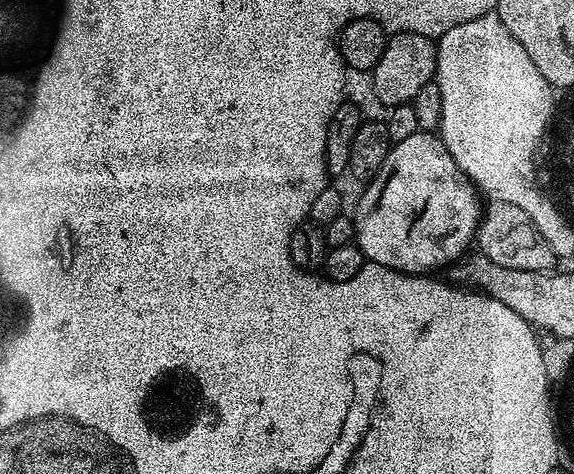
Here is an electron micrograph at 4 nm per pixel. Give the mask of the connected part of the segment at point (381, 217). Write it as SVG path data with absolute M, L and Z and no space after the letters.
M420 129L416 133L412 133L412 137L404 137L404 141L393 144L378 175L367 182L364 189L366 192L359 197L358 208L352 211L352 218L354 221L354 243L361 249L362 256L369 262L391 267L393 271L403 271L405 275L426 275L427 273L434 273L437 267L449 268L471 250L480 226L480 203L478 207L480 195L474 184L470 182L470 178L458 168L456 161L452 161L452 153L448 153L448 149L437 134Z

